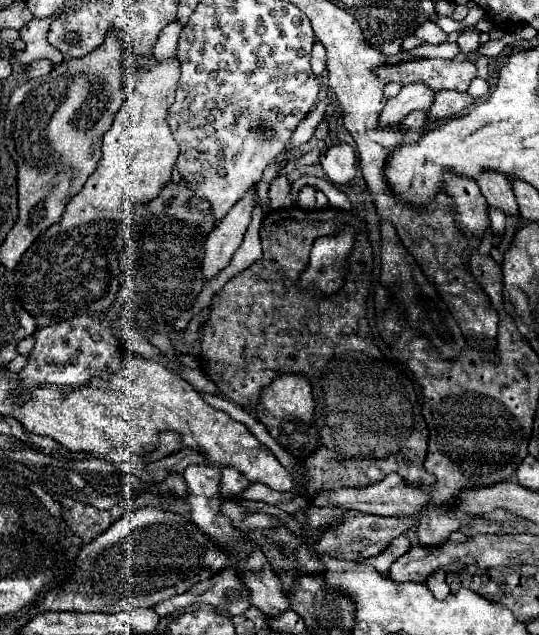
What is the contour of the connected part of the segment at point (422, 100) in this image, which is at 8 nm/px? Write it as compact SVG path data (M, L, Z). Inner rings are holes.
M412 82L408 86L402 86L396 98L390 98L380 114L380 124L388 126L394 122L404 120L412 110L428 110L434 102L436 92L428 90L422 82Z

